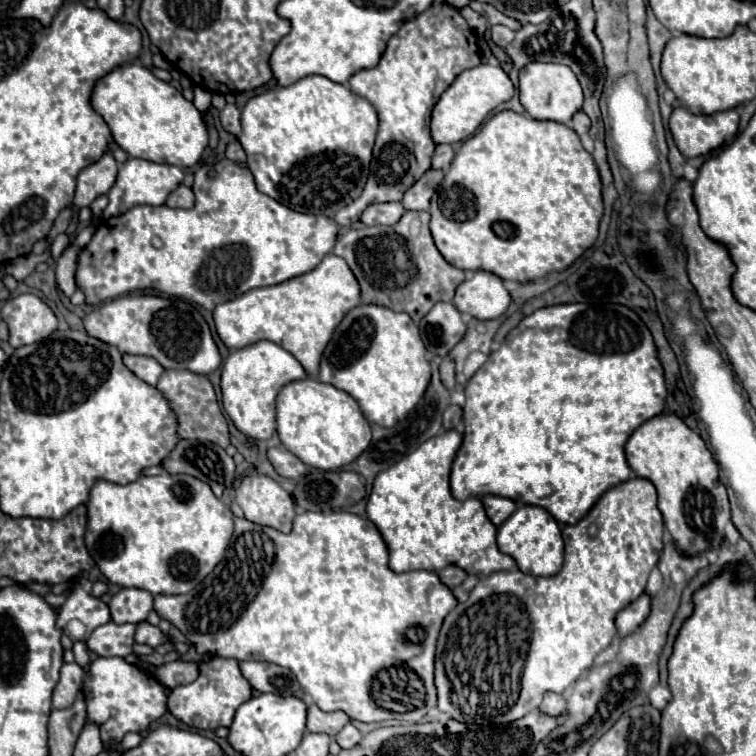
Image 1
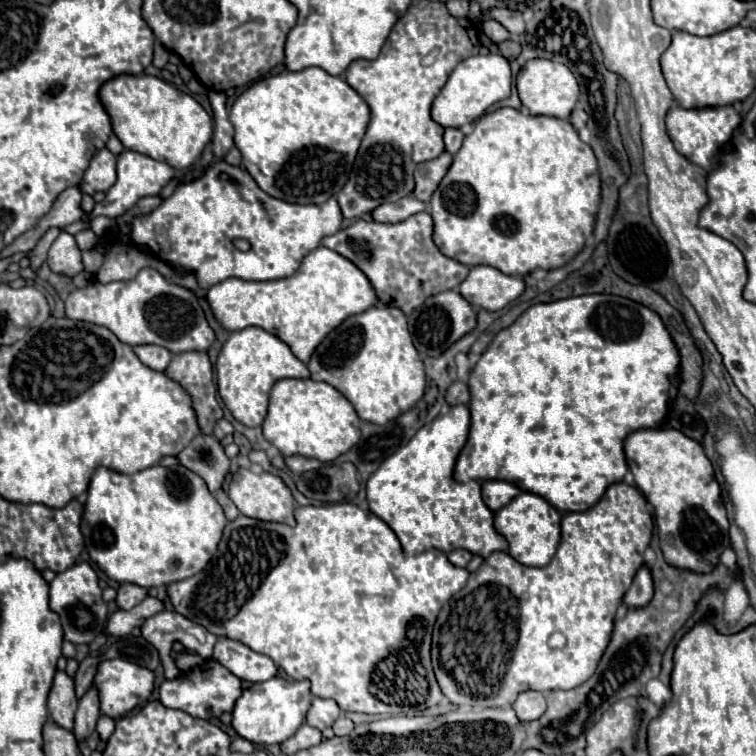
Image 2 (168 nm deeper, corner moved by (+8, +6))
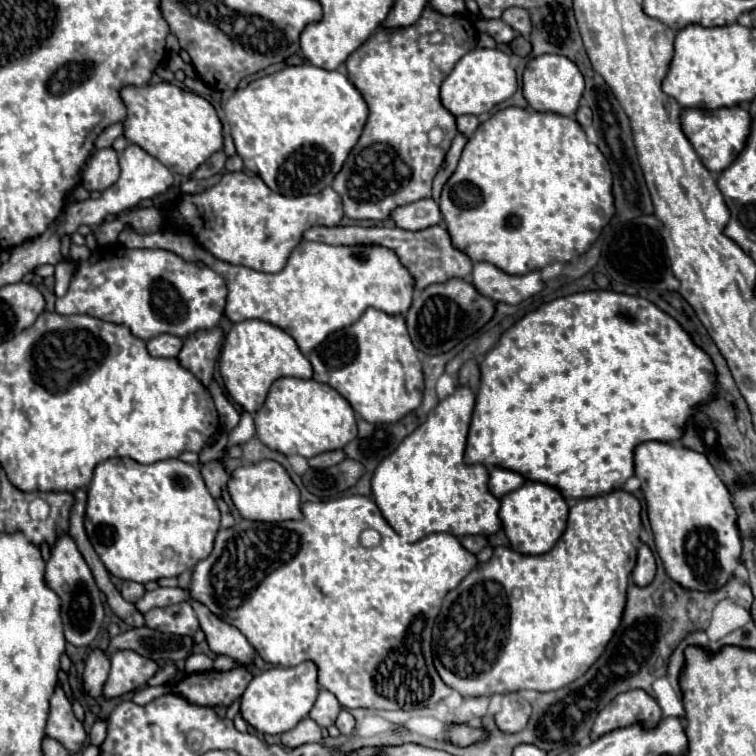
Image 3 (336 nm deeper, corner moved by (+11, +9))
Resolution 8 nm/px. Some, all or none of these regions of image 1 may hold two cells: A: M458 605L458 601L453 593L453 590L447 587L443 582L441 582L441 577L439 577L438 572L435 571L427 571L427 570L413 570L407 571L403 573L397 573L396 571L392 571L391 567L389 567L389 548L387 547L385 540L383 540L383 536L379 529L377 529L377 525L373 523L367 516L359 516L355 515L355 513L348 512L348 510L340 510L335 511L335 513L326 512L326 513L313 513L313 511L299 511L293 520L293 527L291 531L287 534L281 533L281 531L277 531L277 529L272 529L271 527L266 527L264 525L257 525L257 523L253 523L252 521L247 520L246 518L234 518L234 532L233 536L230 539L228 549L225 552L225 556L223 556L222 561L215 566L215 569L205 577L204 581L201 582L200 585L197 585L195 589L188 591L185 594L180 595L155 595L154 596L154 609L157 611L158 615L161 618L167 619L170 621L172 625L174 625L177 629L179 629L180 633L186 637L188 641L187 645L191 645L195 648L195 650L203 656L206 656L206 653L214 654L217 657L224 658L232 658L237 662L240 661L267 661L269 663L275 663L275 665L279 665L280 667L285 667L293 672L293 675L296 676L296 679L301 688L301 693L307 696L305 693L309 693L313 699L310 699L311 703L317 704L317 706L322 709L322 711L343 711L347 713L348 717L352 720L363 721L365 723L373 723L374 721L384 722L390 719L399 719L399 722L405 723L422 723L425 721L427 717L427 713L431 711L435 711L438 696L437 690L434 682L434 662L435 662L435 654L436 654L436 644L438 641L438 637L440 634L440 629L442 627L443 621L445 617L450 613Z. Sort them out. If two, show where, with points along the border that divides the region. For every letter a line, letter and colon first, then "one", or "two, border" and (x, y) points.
A: one

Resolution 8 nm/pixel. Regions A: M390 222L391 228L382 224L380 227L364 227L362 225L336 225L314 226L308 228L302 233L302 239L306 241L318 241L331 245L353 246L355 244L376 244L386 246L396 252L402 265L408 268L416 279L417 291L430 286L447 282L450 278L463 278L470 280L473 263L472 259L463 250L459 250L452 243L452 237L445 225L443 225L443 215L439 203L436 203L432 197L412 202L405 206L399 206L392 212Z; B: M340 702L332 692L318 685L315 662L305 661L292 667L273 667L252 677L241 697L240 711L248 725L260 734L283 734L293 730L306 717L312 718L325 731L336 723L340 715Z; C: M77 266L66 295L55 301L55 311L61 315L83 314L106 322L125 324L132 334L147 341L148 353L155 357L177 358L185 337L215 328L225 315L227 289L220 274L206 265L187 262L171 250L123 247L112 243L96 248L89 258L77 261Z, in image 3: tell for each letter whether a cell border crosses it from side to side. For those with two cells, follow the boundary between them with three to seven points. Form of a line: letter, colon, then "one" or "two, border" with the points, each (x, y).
A: two, border (442, 224), (431, 225), (417, 231), (410, 231), (393, 225)
B: two, border (321, 689), (309, 710), (309, 716)
C: two, border (184, 339), (171, 333), (160, 333), (146, 340)

